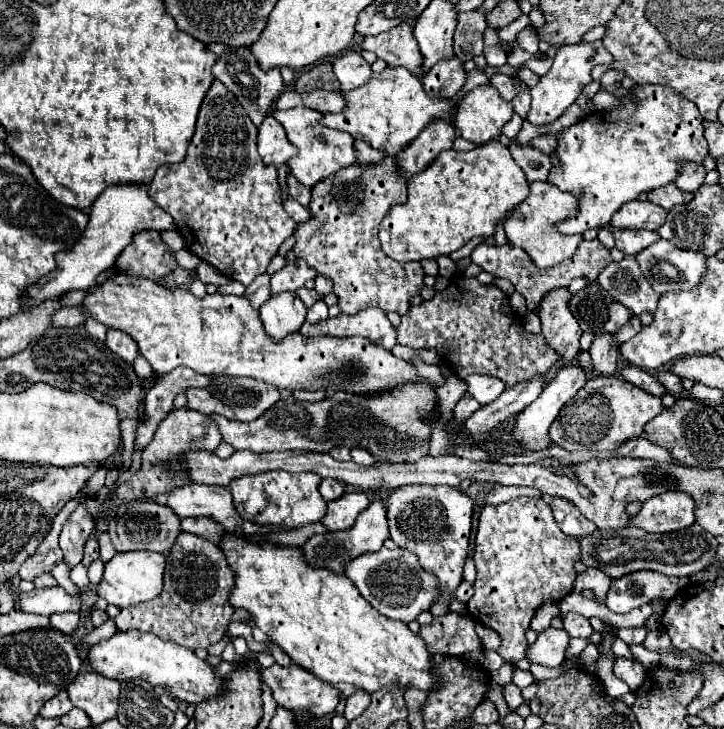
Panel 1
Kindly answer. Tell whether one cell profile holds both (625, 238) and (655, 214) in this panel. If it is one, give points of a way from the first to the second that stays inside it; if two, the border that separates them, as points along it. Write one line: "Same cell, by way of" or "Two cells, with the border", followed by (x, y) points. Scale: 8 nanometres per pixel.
Two cells, with the border (609, 226), (632, 228), (633, 230), (657, 231)

